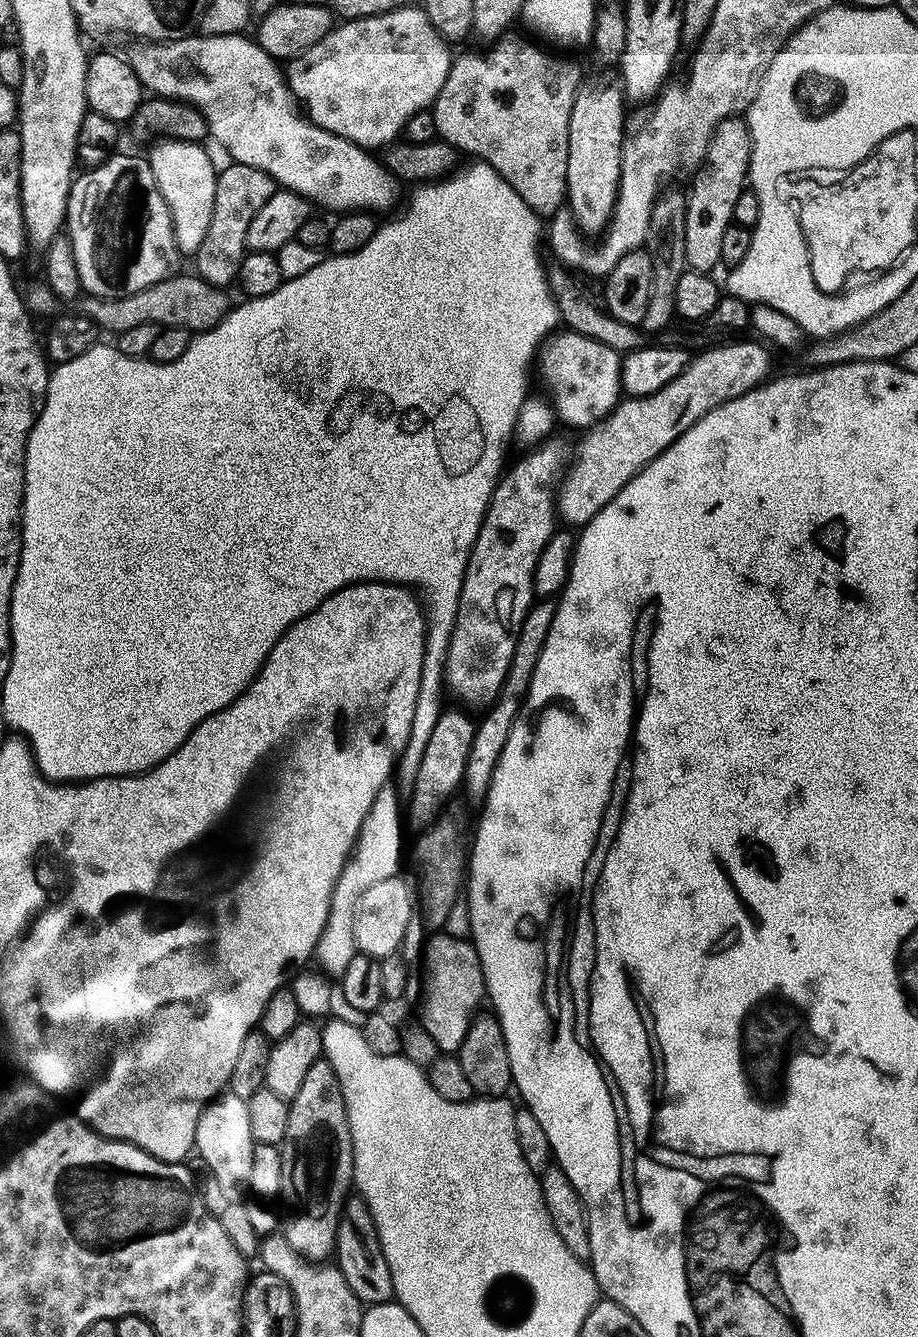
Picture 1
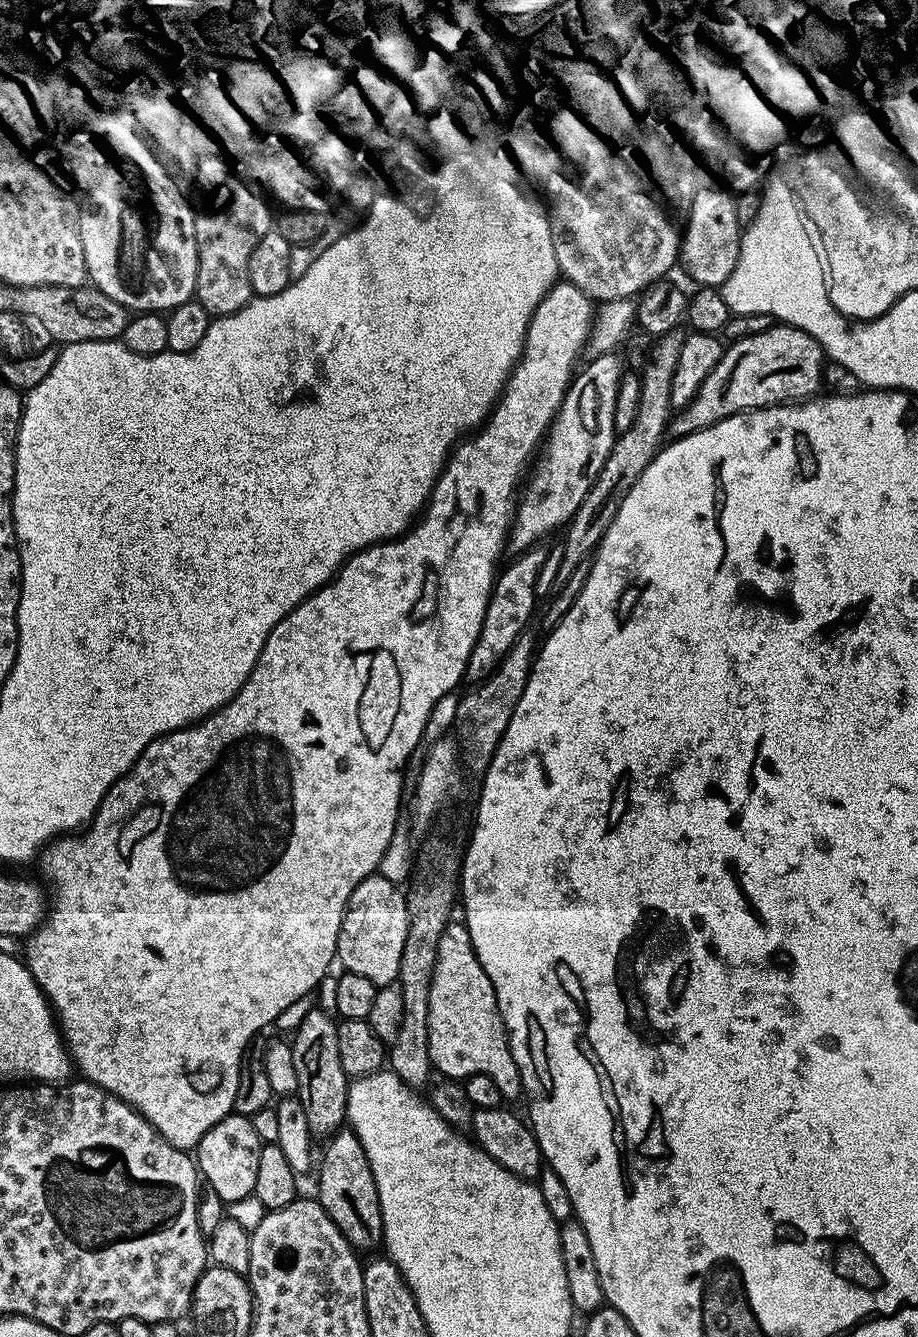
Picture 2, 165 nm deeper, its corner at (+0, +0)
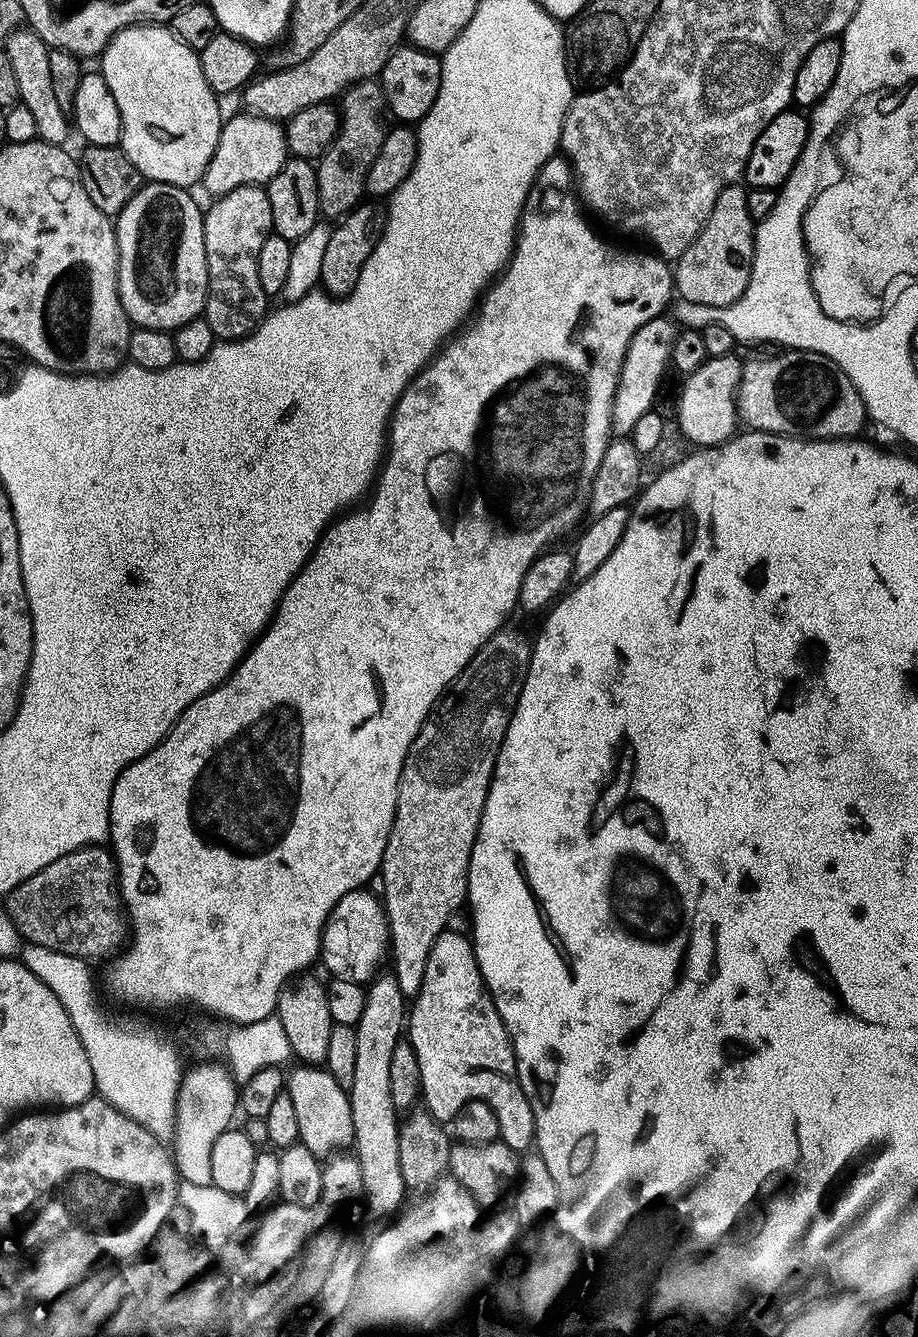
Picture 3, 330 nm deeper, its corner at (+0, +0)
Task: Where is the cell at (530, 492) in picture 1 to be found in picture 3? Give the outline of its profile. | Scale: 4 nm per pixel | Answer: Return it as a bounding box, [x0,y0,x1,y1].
[612,315,678,434]

